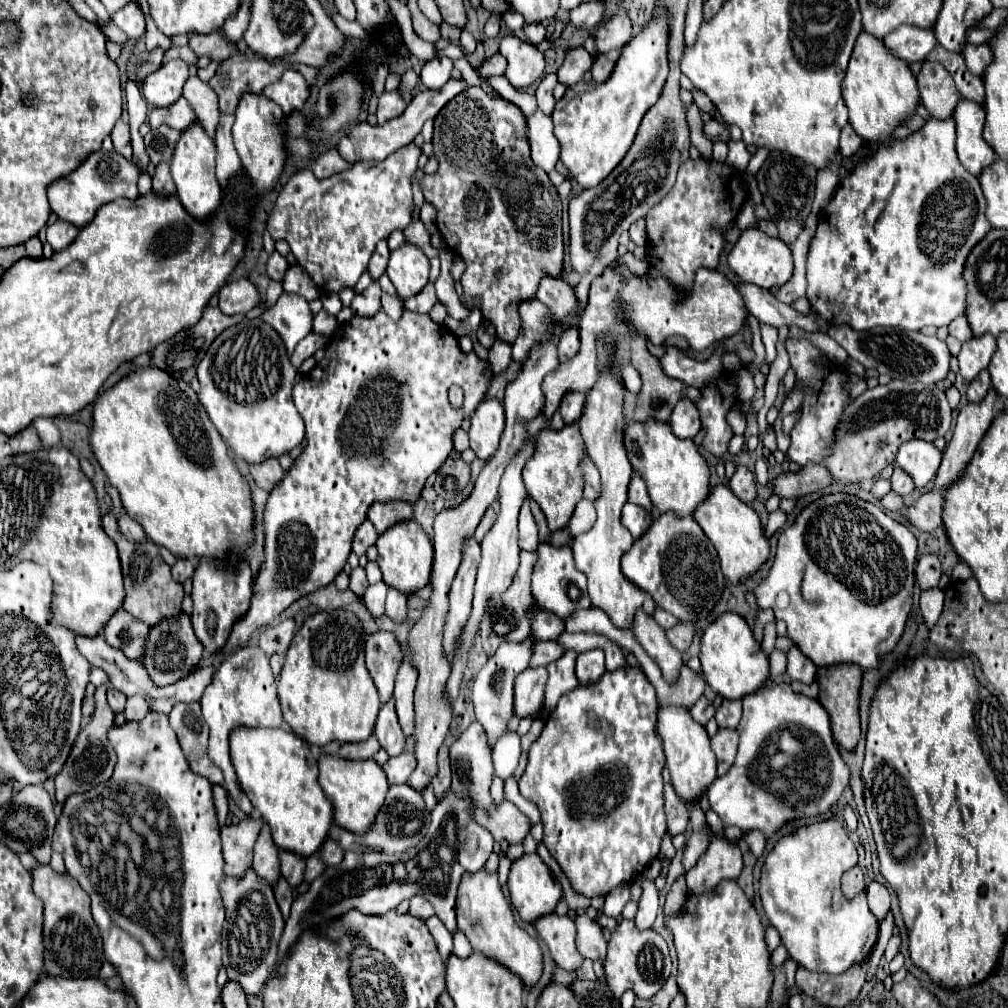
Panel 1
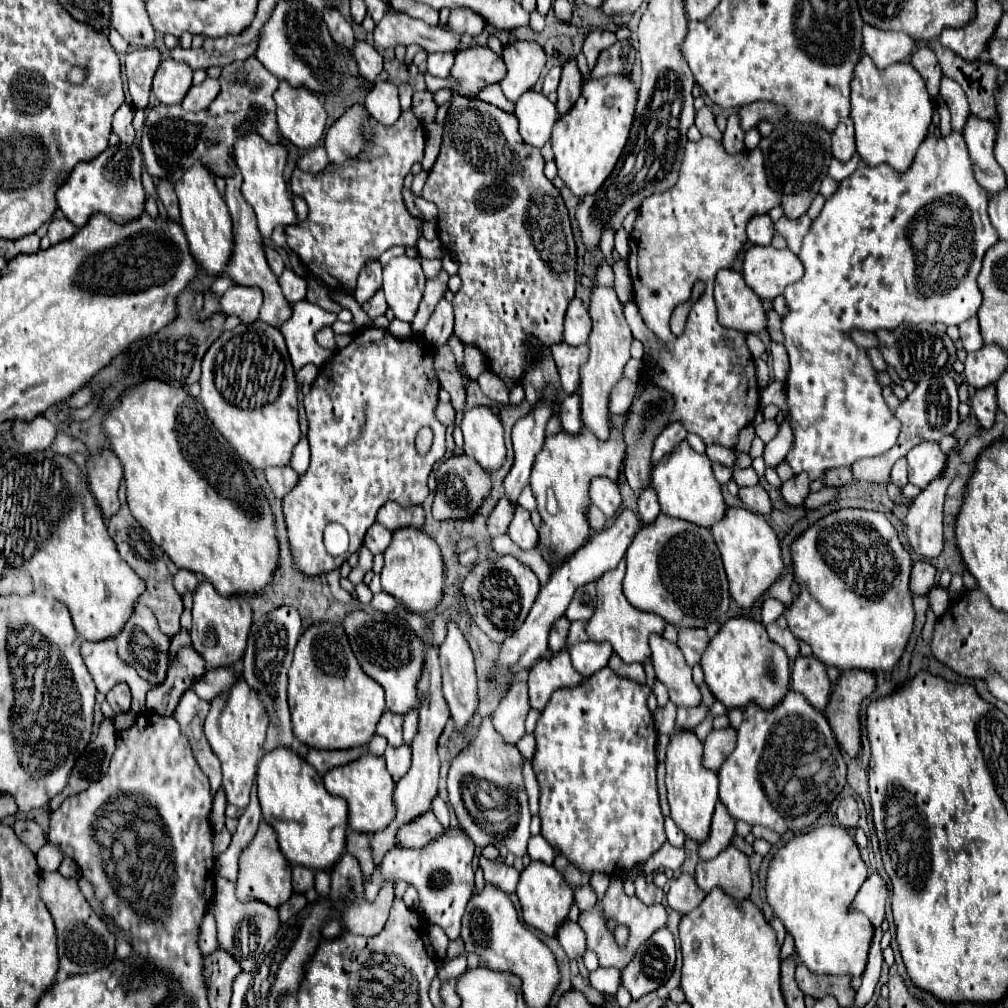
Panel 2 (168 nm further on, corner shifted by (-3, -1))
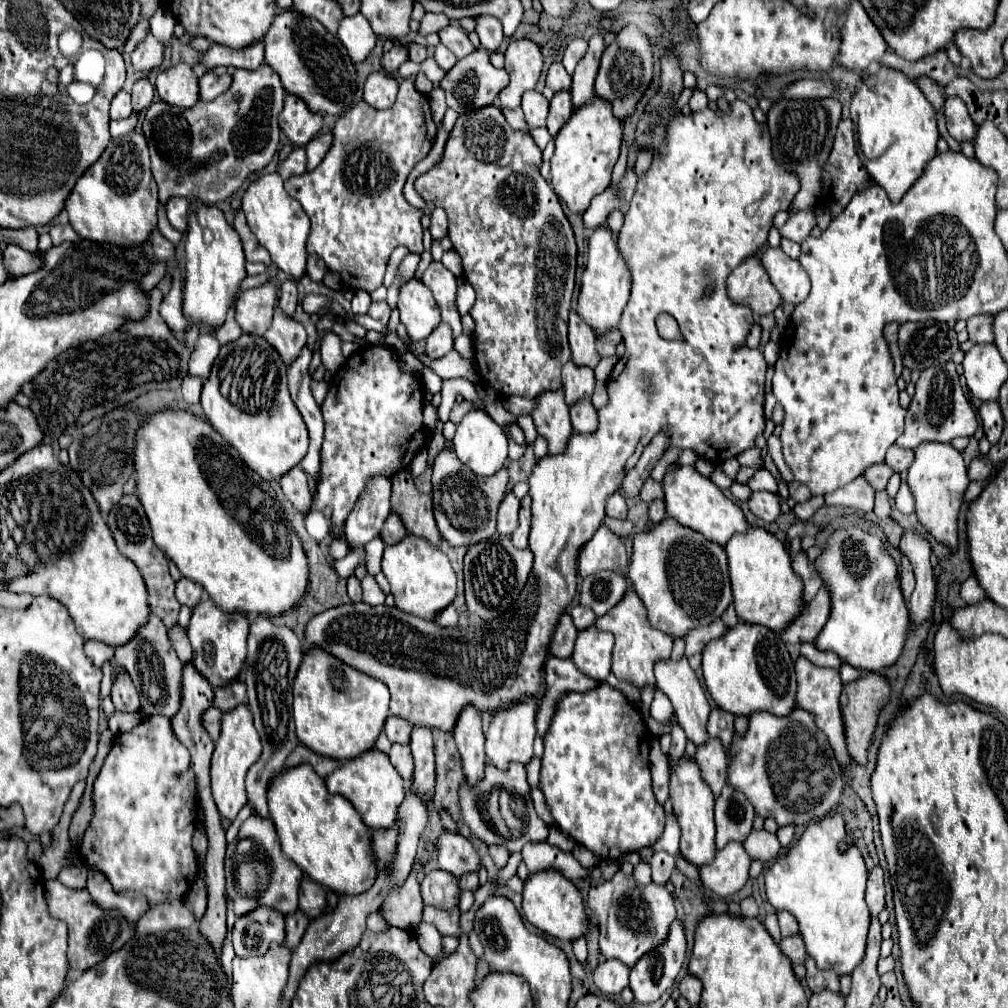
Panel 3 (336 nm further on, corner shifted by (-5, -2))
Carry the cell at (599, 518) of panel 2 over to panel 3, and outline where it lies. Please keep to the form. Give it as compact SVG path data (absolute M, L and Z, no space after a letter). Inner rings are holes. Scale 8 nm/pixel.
M605 517L605 525L609 525L611 527L611 531L615 533L615 535L619 535L619 537L629 537L631 533L633 533L633 523L631 521L619 521L619 519L609 519L609 517Z

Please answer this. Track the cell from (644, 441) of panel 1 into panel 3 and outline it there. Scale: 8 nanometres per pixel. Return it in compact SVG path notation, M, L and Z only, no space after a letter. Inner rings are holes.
M681 467L681 469L667 471L667 475L663 479L663 489L665 489L667 515L673 517L683 527L689 527L689 529L701 533L705 539L709 539L721 547L727 545L731 535L747 533L747 529L749 529L743 511L731 499L727 499L713 481L705 479L695 467Z

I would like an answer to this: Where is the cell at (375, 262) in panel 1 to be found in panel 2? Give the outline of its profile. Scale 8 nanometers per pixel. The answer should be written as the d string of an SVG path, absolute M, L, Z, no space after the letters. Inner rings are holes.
M371 260L371 262L367 262L367 264L363 266L363 270L361 270L361 274L359 274L357 288L355 288L355 292L353 292L353 296L355 296L355 300L357 300L359 304L367 302L367 298L371 298L371 296L381 288L381 284L383 284L381 274L383 274L383 266L381 266L379 260Z

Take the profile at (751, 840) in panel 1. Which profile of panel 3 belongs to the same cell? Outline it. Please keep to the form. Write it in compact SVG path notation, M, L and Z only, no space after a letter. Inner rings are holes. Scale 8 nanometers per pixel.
M765 829L761 831L753 831L745 843L743 843L745 851L749 853L751 859L759 859L759 861L771 861L777 857L781 845L777 841L777 835L775 833L769 833Z

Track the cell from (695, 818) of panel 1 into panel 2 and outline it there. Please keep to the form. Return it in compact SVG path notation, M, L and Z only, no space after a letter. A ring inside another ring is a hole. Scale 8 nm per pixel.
M719 802L715 806L715 814L713 814L713 820L711 820L709 838L705 842L701 842L699 848L697 848L699 860L715 858L721 850L725 850L725 846L729 846L733 836L735 836L735 820L727 814L725 806Z

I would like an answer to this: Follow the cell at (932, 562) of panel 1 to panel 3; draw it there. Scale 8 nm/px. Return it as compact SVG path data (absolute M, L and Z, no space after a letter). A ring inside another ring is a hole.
M901 557L901 563L899 563L899 583L901 583L903 597L907 601L913 591L913 569L911 569L911 563L907 561L907 557Z

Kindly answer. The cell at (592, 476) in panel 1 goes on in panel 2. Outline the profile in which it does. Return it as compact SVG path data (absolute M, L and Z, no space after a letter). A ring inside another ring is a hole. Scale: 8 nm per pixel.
M593 478L589 484L591 504L597 506L605 516L615 516L621 506L621 494L613 480L609 478Z

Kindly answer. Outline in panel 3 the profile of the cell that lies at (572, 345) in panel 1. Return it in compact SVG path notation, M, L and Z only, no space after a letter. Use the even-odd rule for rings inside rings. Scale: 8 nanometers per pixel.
M569 361L561 373L563 373L563 391L567 405L575 405L577 401L591 397L595 385L593 369L577 367L573 361Z

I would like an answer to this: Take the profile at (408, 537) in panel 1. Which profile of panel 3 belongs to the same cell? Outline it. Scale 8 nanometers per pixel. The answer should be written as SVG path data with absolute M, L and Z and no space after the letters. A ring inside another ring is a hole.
M407 535L401 543L387 545L381 567L391 583L395 607L401 607L405 613L433 621L455 599L455 571L447 555L421 537Z

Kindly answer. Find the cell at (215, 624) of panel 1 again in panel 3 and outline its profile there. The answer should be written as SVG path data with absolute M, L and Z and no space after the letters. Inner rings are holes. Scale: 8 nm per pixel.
M203 601L193 609L191 623L187 627L187 635L193 647L193 665L195 669L209 681L213 689L225 687L231 683L247 657L247 635L249 635L249 621L245 615L239 613L223 613L211 601Z

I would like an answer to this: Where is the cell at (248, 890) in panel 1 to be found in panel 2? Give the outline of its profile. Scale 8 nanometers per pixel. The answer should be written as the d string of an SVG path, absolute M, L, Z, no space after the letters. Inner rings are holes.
M217 876L215 878L215 894L213 894L213 912L217 920L217 940L223 950L227 950L245 972L251 972L259 966L259 956L263 954L263 946L279 928L277 908L267 906L261 900L241 902L235 896L235 884Z

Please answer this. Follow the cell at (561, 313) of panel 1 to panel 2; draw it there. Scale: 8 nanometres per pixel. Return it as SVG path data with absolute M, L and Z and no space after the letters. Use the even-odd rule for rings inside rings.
M573 298L565 312L565 328L563 328L563 340L571 346L585 344L591 334L591 318L587 308L579 298Z

